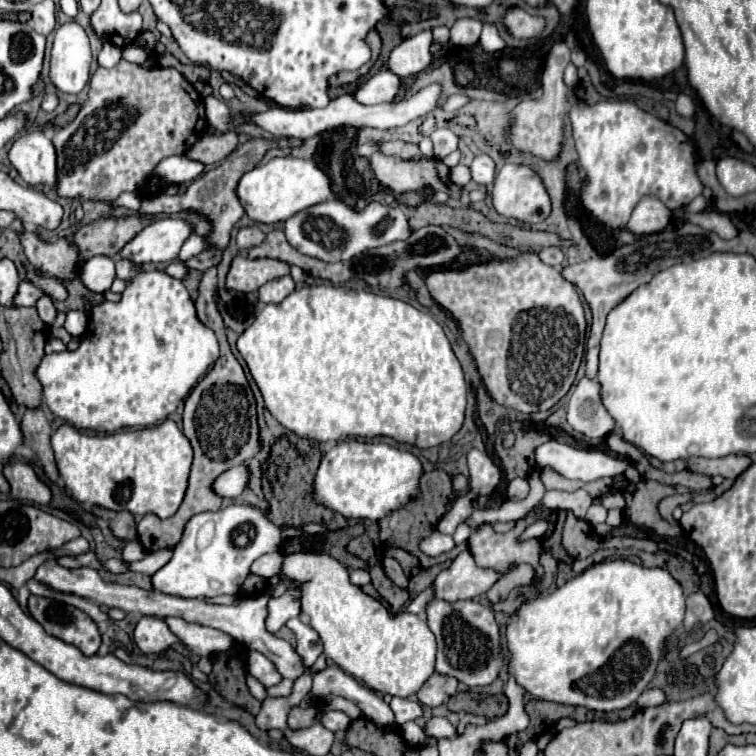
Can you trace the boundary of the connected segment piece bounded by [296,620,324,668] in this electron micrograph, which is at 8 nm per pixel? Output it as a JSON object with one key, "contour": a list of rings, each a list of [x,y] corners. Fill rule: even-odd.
{"contour":[[[302,620],[302,638],[298,638],[298,646],[296,646],[296,654],[300,656],[302,664],[310,668],[322,652],[324,648],[320,636],[312,630],[312,626],[306,620]]]}

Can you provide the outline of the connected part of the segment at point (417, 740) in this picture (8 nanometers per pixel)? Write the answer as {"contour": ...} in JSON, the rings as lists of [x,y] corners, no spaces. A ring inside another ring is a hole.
{"contour":[[[406,722],[402,726],[402,738],[410,744],[410,746],[420,746],[426,740],[424,730],[416,722]]]}

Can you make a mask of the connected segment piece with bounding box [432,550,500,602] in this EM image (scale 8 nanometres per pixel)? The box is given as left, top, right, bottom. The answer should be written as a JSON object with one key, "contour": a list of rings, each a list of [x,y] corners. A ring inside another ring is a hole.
{"contour":[[[464,550],[456,556],[450,568],[442,570],[434,580],[434,598],[456,602],[456,600],[472,600],[476,596],[486,594],[486,590],[500,578],[494,570],[482,570],[476,566],[470,550]]]}

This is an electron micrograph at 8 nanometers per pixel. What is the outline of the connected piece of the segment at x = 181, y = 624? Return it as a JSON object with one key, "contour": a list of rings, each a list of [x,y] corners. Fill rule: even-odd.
{"contour":[[[164,618],[168,628],[198,656],[212,656],[220,652],[222,648],[230,648],[234,640],[228,634],[222,634],[218,630],[210,630],[206,626],[188,624],[184,618]]]}

